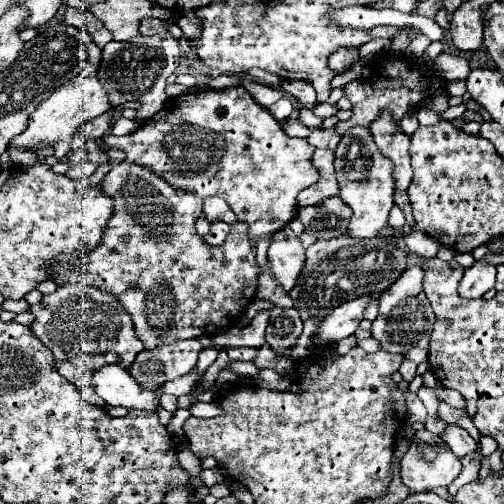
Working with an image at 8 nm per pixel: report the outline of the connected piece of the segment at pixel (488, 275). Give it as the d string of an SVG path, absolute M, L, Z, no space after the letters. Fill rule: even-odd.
M473 261L471 267L463 271L459 283L459 295L463 299L479 299L495 285L495 265L487 261Z

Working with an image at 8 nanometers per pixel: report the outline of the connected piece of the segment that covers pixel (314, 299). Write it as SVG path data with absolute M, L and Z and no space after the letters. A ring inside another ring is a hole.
M343 235L329 241L317 241L315 245L311 245L307 249L307 263L303 267L303 273L299 275L297 285L289 293L305 325L303 335L297 341L297 347L291 351L291 357L299 361L311 355L311 341L309 341L311 329L315 329L315 325L319 325L319 321L327 313L331 313L331 309L335 309L335 305L341 305L345 301L351 301L363 295L383 293L409 267L407 261L409 261L409 255L407 255L407 249L401 245L401 241L391 243L381 237L355 239L349 235Z

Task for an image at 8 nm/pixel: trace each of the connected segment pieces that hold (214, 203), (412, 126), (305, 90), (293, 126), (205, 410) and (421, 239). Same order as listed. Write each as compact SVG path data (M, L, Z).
M207 197L205 205L203 205L203 213L209 221L225 221L229 225L233 225L237 221L235 213L231 213L229 205L221 197Z
M409 111L401 121L399 121L399 125L401 125L401 129L407 133L407 135L413 135L415 131L417 131L417 125L419 125L419 121L417 121L417 111Z
M284 80L282 88L286 92L293 93L293 96L302 104L317 104L316 92L311 83L306 81L289 81Z
M287 119L287 121L283 123L283 129L285 129L285 133L289 133L291 137L309 137L309 133L311 133L309 127L305 127L301 121L295 121L295 119Z
M195 403L191 407L191 413L195 417L217 417L217 415L223 413L223 409L219 405L215 405L215 403Z
M385 225L385 229L381 231L381 235L403 239L411 253L417 253L419 257L425 257L425 259L433 259L433 257L435 257L435 253L437 253L437 247L439 247L439 243L437 243L435 239L427 237L425 233L413 231L413 229L409 229L409 231L399 229L399 231L397 231L397 229L393 229L393 227Z

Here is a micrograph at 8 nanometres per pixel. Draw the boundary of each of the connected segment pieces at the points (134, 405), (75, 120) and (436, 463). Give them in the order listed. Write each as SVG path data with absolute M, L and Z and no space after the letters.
M105 365L93 373L93 389L107 403L125 409L137 409L145 413L157 413L159 397L155 391L139 385L127 369L119 365Z
M73 77L67 83L63 83L59 89L55 89L51 93L49 99L45 99L43 103L37 105L37 109L31 113L29 117L29 125L23 133L19 133L11 143L21 149L21 147L37 147L39 143L49 143L55 149L55 157L63 159L67 155L67 151L71 149L71 135L77 131L77 127L81 127L85 121L91 121L99 115L103 115L105 111L109 111L111 103L109 103L109 95L103 89L101 81L95 77Z
M425 429L415 433L407 453L401 459L401 479L411 489L411 493L429 491L429 489L437 489L437 487L449 487L451 481L459 475L459 471L461 471L459 457L455 457L451 453L451 449L447 449L447 445L443 445L443 439L439 435L433 435Z

